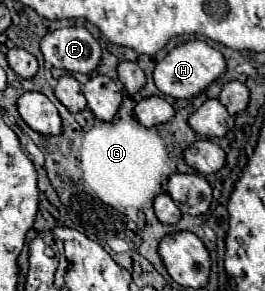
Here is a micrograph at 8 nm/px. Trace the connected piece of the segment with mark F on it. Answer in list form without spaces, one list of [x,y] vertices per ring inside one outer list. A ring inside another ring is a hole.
[[[59,28],[41,40],[45,62],[69,72],[91,74],[101,62],[101,46],[87,28]]]

